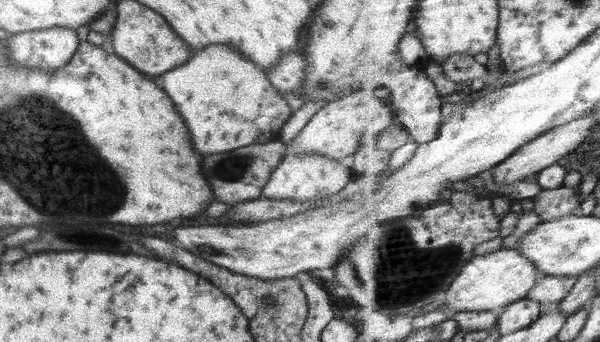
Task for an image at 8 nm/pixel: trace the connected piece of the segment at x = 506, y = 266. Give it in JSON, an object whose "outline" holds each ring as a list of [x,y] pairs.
{"outline":[[[500,249],[494,253],[486,255],[475,256],[470,262],[466,263],[465,269],[460,273],[460,276],[454,281],[450,290],[443,296],[446,298],[446,303],[443,306],[454,311],[461,313],[464,311],[503,311],[515,302],[520,302],[528,298],[529,294],[534,290],[538,281],[542,279],[542,272],[538,265],[530,260],[520,250],[506,250]]]}

